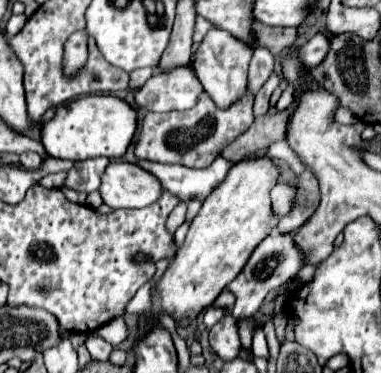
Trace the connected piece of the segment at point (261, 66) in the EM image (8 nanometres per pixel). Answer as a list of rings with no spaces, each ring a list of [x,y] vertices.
[[[263,46],[255,48],[251,64],[249,64],[247,92],[255,96],[259,92],[259,88],[267,82],[267,78],[271,76],[271,72],[273,72],[273,54],[267,48],[263,48]]]

